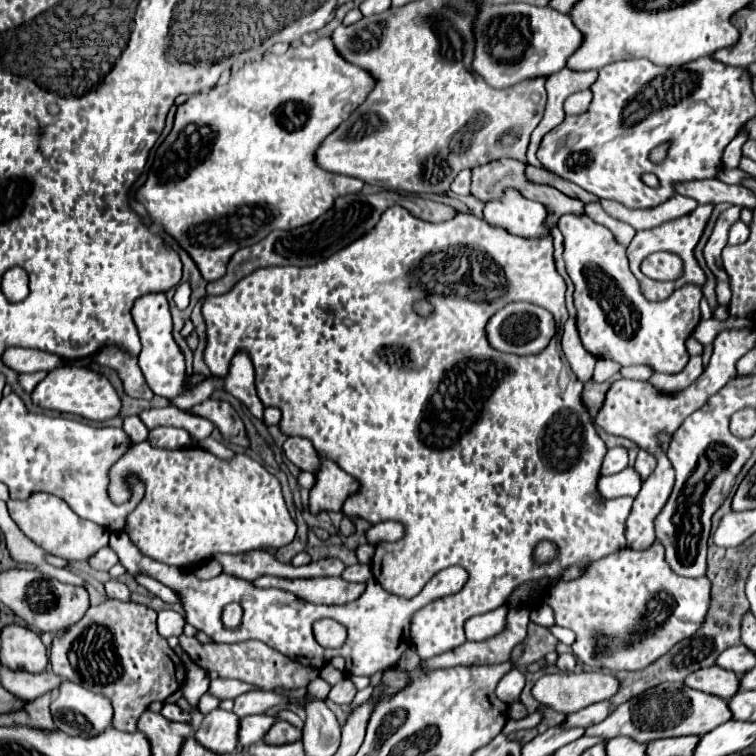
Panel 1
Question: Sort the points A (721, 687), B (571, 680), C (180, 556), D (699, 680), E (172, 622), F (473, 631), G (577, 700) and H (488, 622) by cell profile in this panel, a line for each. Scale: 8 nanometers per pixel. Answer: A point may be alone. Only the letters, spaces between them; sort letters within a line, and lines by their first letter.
A D
B G
C
E
F H

